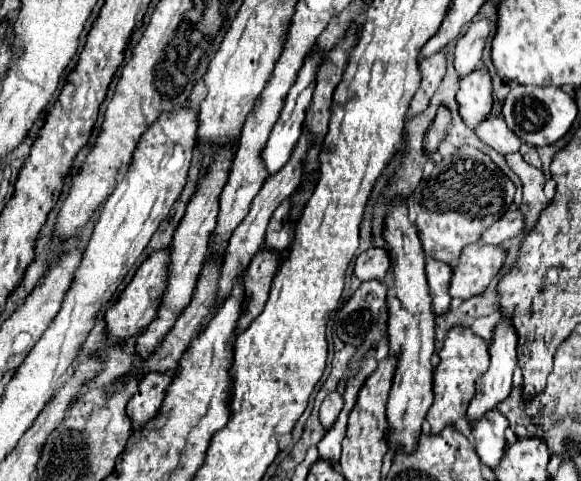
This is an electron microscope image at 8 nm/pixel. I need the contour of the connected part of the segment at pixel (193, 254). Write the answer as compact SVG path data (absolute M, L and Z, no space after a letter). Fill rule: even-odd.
M229 160L229 166L225 166L225 162L217 162L217 166L213 166L213 170L209 170L209 178L205 178L205 182L201 182L201 188L193 194L193 198L187 204L185 216L183 216L181 224L177 226L177 230L173 234L171 248L169 248L167 288L165 288L165 296L161 298L157 318L147 326L145 332L141 332L137 336L137 342L135 342L137 362L145 362L153 354L153 350L159 346L159 342L169 334L169 330L177 322L177 316L191 302L191 296L193 296L193 290L197 284L197 274L201 272L201 262L205 262L205 258L209 254L209 234L215 230L215 224L217 224L219 194L227 182L229 170L231 170L231 160Z

